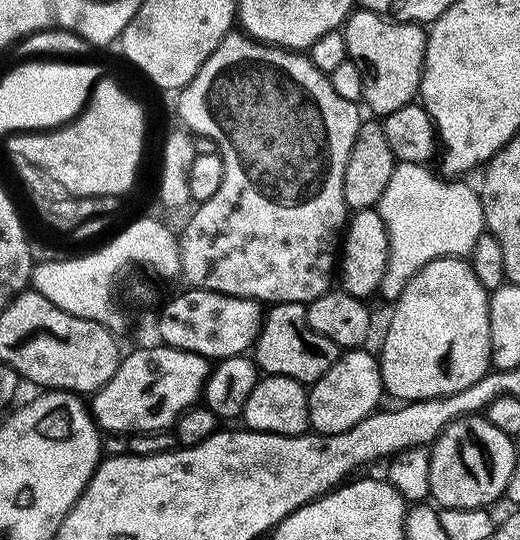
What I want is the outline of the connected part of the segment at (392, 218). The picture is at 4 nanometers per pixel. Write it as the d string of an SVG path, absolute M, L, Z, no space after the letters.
M397 163L393 170L393 177L382 196L378 211L386 222L386 230L390 238L390 258L388 259L387 287L403 290L408 283L424 268L435 260L448 257L468 258L478 246L478 242L486 235L484 222L484 207L480 201L480 193L474 187L467 188L464 182L453 182L448 178L441 178L431 167L421 164Z

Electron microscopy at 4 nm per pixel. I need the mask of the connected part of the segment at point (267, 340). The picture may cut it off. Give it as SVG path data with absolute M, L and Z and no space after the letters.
M277 304L267 309L254 349L256 367L265 377L281 376L311 386L340 360L342 349L314 330L308 317L308 307L307 304Z

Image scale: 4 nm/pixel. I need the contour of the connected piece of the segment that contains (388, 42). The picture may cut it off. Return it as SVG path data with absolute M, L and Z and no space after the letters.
M363 10L353 11L348 17L343 29L346 38L348 59L353 60L362 70L362 86L364 87L364 104L372 112L377 112L377 117L385 118L402 110L411 104L417 103L420 95L420 84L424 81L424 63L428 53L428 32L419 24L398 24L386 16L379 16L373 12Z

